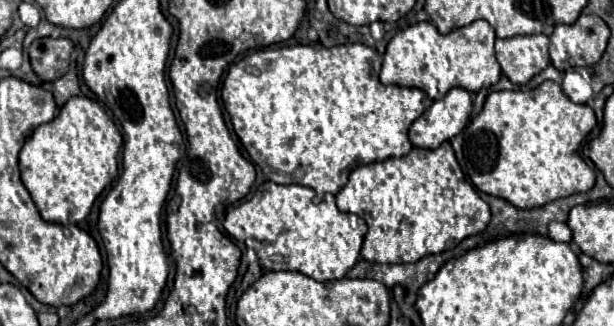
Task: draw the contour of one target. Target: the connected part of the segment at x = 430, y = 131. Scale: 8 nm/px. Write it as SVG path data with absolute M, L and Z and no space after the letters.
M450 89L442 99L434 101L408 129L412 145L436 149L444 141L458 135L472 113L472 97L466 89Z

